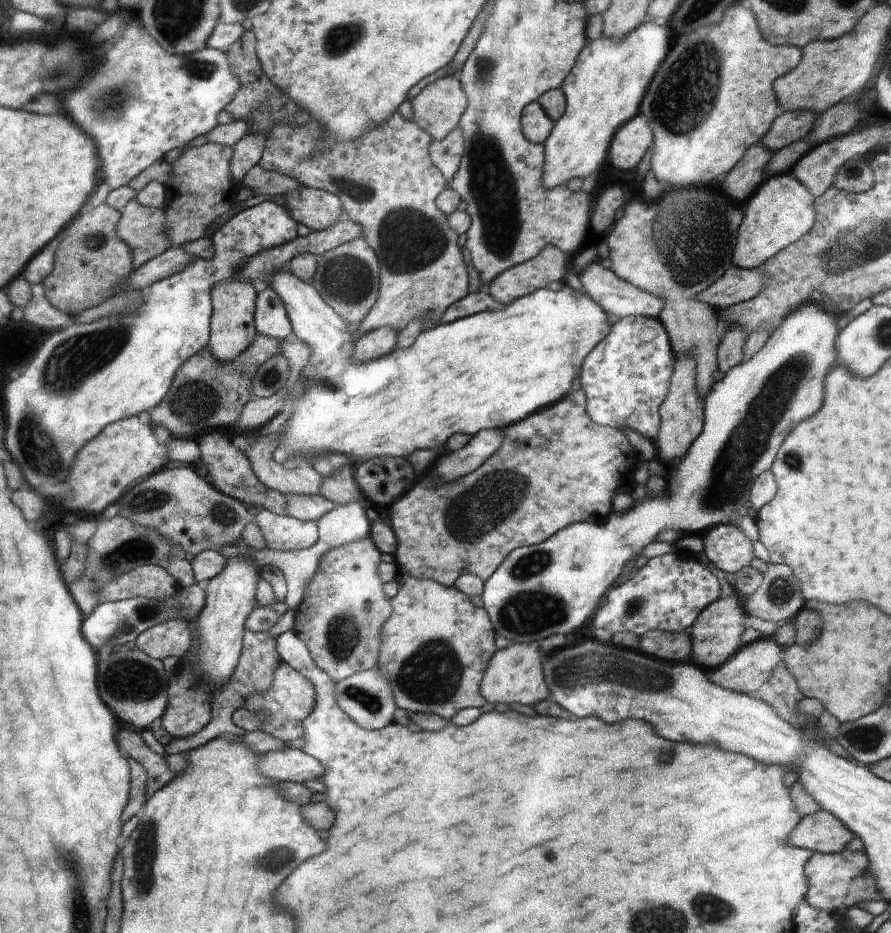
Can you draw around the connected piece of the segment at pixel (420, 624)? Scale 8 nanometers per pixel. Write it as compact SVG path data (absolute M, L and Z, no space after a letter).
M398 567L400 588L392 597L393 614L382 625L380 658L378 670L394 686L394 700L397 708L409 713L432 713L451 719L463 708L480 708L488 704L479 691L484 671L490 658L496 654L494 629L489 613L484 607L476 608L466 593L456 587L446 587L432 579L411 577Z

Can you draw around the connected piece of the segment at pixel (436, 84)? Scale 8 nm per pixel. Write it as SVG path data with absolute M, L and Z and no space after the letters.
M446 75L430 82L411 100L413 119L432 139L440 140L446 138L458 126L461 116L468 109L468 94L456 75Z

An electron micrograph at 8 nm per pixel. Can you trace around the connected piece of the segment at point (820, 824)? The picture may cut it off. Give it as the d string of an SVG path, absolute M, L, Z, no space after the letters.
M820 810L802 816L801 822L790 833L789 841L812 852L832 854L846 850L846 845L854 837L853 832L837 816Z

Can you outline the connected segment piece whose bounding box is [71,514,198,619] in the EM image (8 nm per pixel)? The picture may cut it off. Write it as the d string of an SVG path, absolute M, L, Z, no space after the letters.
M120 514L112 520L102 520L100 526L97 526L98 532L92 542L92 554L90 554L90 568L83 575L83 578L71 586L74 592L74 598L81 605L85 618L89 619L100 604L100 592L102 592L112 581L119 576L129 574L140 565L160 565L170 571L172 576L177 577L182 588L191 587L197 582L197 573L193 562L186 556L187 550L180 543L175 543L167 539L160 531L142 526L129 518Z

